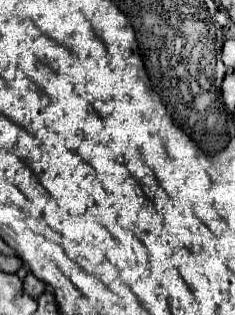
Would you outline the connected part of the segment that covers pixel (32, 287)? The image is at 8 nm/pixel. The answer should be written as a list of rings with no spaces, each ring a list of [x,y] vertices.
[[[27,273],[27,277],[23,279],[23,289],[31,295],[31,297],[39,297],[45,291],[45,283],[41,279],[37,279],[33,273]]]

